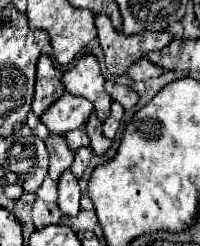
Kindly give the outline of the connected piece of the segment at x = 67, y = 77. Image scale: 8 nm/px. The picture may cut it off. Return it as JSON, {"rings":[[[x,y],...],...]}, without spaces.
{"rings":[[[93,54],[81,56],[77,60],[77,64],[63,74],[65,90],[73,96],[87,98],[95,106],[97,118],[101,118],[101,122],[105,122],[105,118],[109,116],[109,108],[111,108],[111,100],[109,100],[103,84],[105,84],[105,80],[101,76],[99,62]]]}

